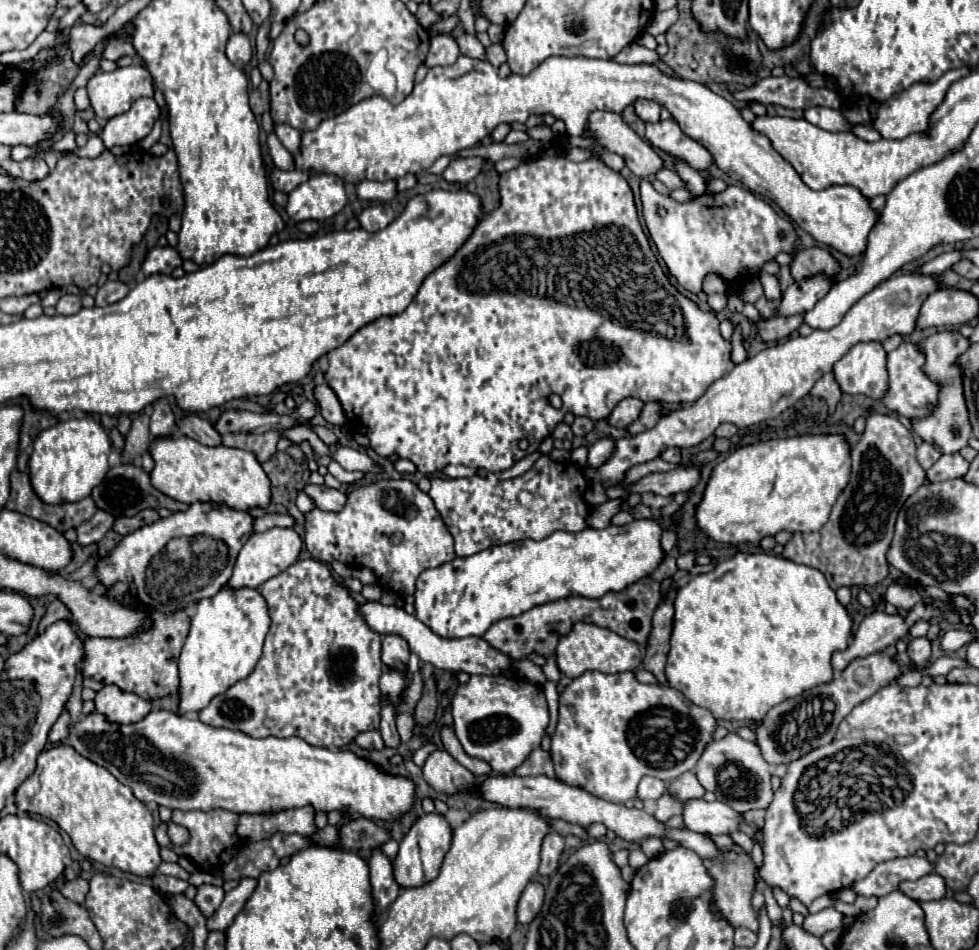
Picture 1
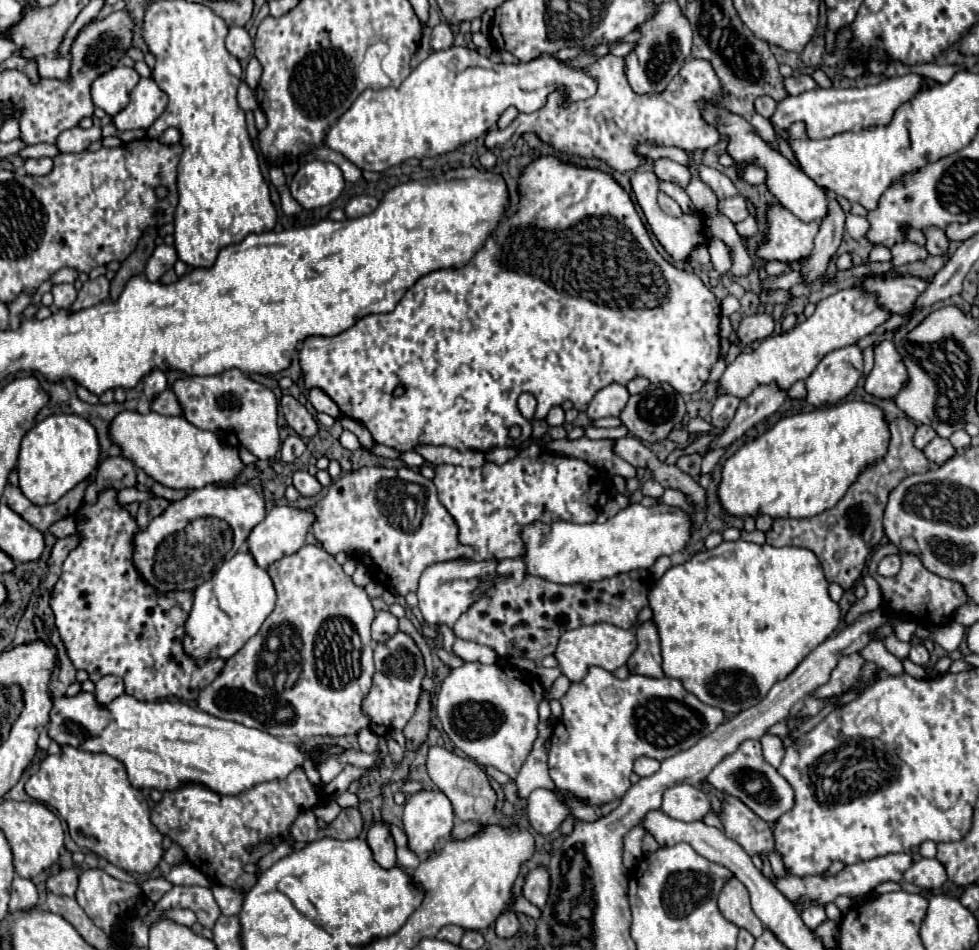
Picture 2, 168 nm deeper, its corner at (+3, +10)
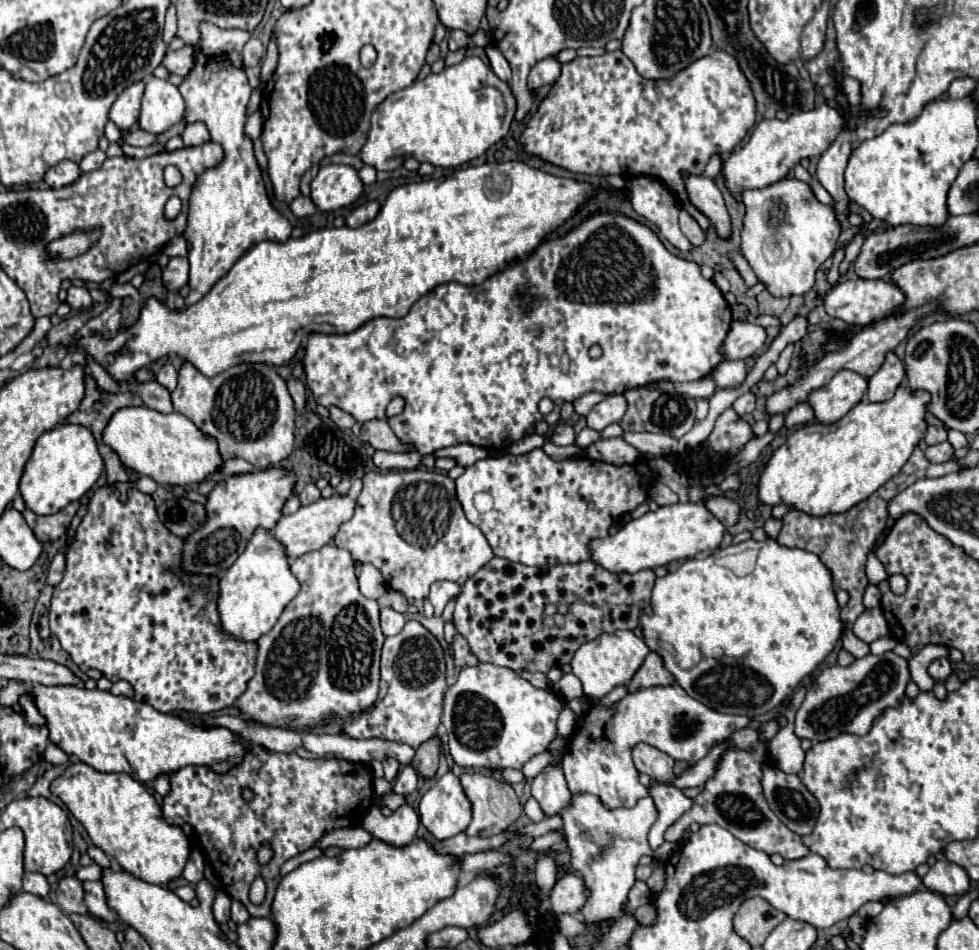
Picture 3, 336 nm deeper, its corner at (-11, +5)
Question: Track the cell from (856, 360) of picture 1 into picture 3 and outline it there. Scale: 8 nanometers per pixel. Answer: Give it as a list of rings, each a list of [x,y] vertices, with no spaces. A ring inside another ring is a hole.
[[[839,371],[827,387],[819,387],[809,395],[809,405],[819,423],[835,423],[861,401],[867,391],[867,379],[855,371]]]

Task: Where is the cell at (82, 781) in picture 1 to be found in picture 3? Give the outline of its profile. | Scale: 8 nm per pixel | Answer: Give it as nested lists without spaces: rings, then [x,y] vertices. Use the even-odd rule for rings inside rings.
[[[71,763],[65,769],[65,773],[51,783],[51,793],[59,797],[67,805],[71,815],[85,827],[91,843],[103,849],[107,855],[111,855],[133,877],[147,883],[165,885],[181,875],[191,849],[187,837],[179,827],[165,823],[161,815],[161,807],[157,805],[155,797],[143,787],[143,783],[135,781],[129,773],[99,773],[85,763]]]

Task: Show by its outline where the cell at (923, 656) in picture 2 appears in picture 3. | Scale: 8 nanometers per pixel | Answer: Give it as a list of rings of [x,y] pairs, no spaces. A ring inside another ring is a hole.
[[[935,659],[929,665],[929,675],[933,679],[947,679],[951,675],[951,663],[949,663],[949,659]]]

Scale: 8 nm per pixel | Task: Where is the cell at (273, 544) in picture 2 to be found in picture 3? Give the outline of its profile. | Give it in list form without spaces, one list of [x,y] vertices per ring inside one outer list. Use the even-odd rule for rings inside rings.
[[[355,479],[347,495],[343,495],[343,497],[341,495],[331,495],[329,499],[319,499],[311,505],[301,507],[293,515],[283,515],[273,529],[273,537],[283,545],[287,557],[297,559],[297,557],[301,557],[309,551],[315,551],[315,549],[321,549],[323,545],[327,545],[335,537],[335,533],[339,531],[339,525],[351,519],[355,499],[357,499],[359,491],[361,491],[361,479]]]

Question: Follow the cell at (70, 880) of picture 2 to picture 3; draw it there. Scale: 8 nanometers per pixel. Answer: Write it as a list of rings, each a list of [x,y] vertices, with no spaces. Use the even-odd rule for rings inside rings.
[[[63,877],[57,887],[57,903],[67,913],[87,913],[83,901],[83,883],[77,877]]]

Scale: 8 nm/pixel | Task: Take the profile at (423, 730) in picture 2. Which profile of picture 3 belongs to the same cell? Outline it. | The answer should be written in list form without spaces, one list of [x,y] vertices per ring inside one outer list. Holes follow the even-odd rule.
[[[431,737],[431,741],[425,741],[419,745],[411,765],[417,769],[421,777],[435,777],[437,767],[439,767],[439,757],[441,757],[441,741],[439,737]]]

